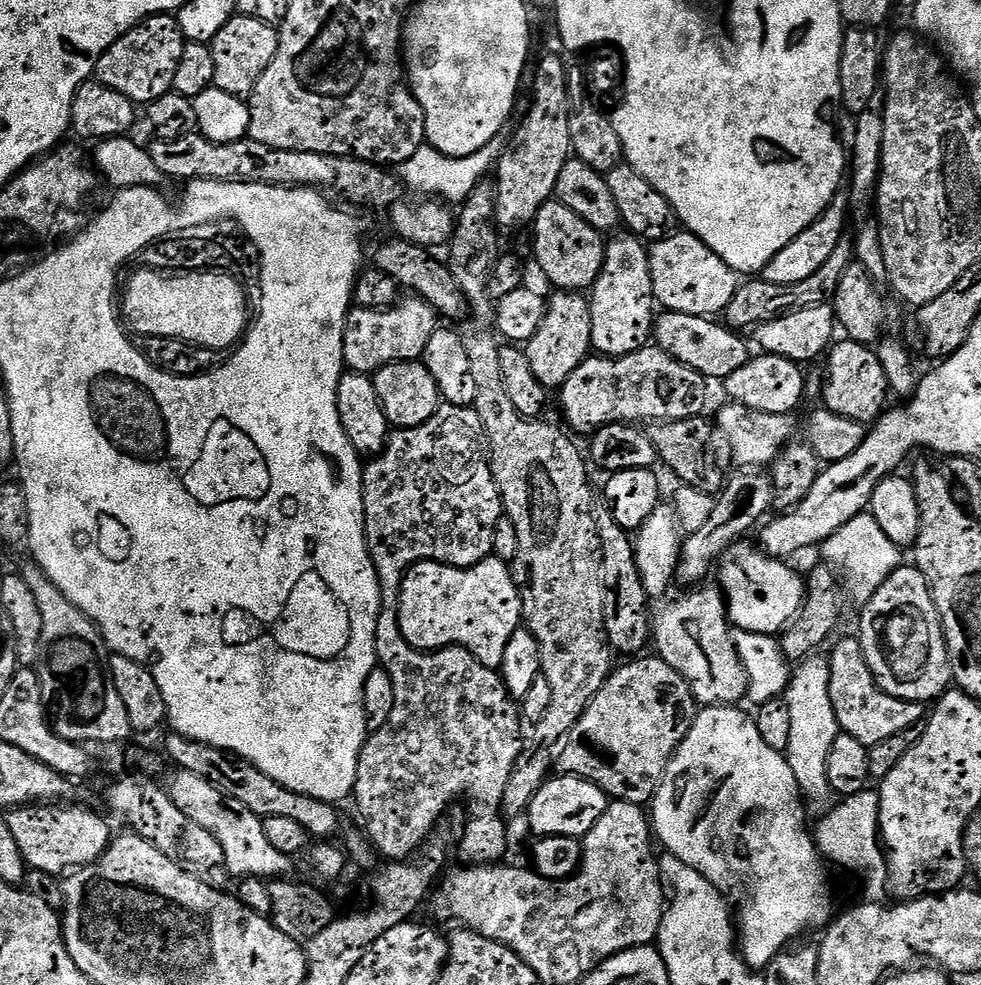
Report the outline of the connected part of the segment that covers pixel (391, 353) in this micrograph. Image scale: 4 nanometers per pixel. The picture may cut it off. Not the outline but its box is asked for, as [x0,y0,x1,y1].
[344,298,438,374]

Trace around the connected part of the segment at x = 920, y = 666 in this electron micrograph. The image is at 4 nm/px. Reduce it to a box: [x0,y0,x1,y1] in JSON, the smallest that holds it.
[858,568,953,702]

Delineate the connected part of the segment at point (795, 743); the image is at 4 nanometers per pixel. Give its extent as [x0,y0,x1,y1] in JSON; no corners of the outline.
[782,654,841,818]

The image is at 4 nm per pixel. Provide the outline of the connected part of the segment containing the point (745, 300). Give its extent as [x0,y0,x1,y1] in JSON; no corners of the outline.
[723,238,854,330]

